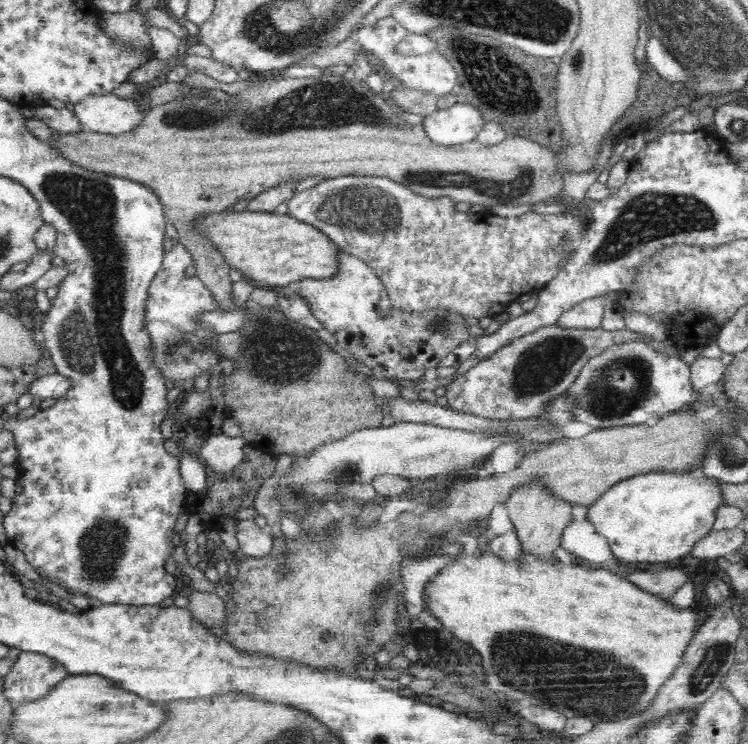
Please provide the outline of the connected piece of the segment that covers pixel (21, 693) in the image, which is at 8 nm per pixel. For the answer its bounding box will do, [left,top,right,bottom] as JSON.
[3,651,69,708]

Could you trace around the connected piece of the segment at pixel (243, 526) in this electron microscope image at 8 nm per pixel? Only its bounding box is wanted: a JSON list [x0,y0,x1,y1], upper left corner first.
[237,520,274,558]

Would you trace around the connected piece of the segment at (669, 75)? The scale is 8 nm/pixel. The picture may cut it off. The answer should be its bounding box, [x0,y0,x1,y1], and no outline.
[646,32,689,84]

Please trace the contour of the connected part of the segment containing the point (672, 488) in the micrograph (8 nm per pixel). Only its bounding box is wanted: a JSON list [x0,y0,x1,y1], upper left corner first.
[588,470,727,565]

